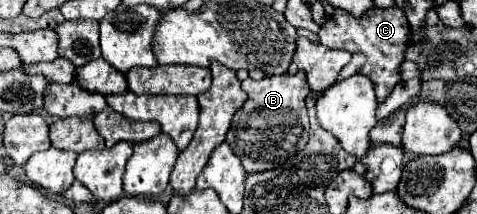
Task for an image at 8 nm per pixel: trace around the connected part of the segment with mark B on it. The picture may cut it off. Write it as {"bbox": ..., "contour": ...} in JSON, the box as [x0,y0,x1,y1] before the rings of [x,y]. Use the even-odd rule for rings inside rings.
{"bbox":[226,74,310,174],"contour":[[[282,74],[270,76],[264,80],[246,78],[242,82],[242,90],[248,94],[244,106],[234,114],[232,126],[226,134],[228,146],[242,160],[242,166],[248,174],[266,172],[288,158],[298,154],[308,142],[308,112],[304,106],[304,98],[310,92],[306,82],[306,74]]]}

